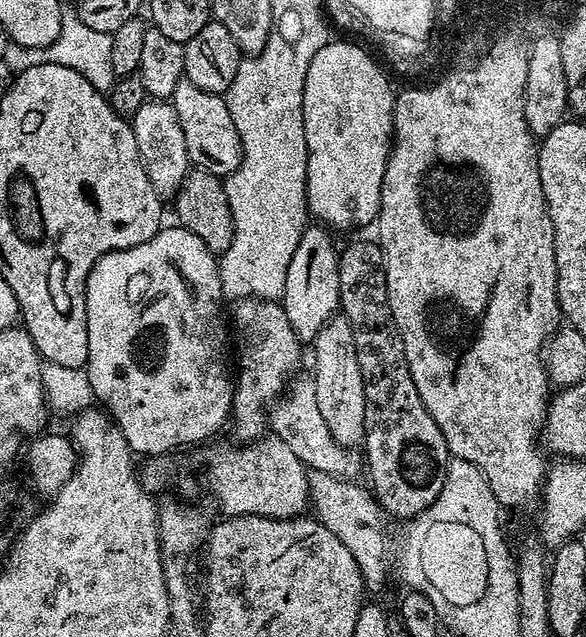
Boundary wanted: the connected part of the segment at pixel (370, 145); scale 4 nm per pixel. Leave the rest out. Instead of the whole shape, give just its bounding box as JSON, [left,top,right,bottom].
[302,41,396,232]

